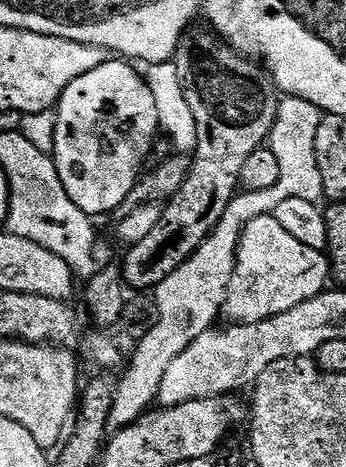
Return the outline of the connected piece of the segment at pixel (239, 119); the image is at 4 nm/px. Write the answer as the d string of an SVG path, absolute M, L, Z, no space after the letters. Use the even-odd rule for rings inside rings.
M195 28L183 35L178 48L175 49L173 71L185 92L185 100L189 100L193 120L197 120L197 148L190 159L187 179L171 201L162 207L162 214L153 232L150 232L145 240L132 245L126 251L128 254L121 258L124 283L130 289L132 286L132 291L135 292L154 291L155 287L161 284L161 280L165 280L165 276L177 272L177 268L181 268L181 264L185 264L185 260L189 260L189 256L193 256L197 247L215 231L215 225L221 220L225 208L229 208L231 199L240 189L239 173L245 165L245 160L249 160L249 156L253 156L253 152L270 139L271 129L275 126L281 98L278 93L269 94L269 92L277 92L277 87L271 81L266 69L258 61L246 56L243 57L241 64L243 74L225 68L215 58L217 52L205 48L201 42L201 38L213 40L215 37L214 33L206 29Z

